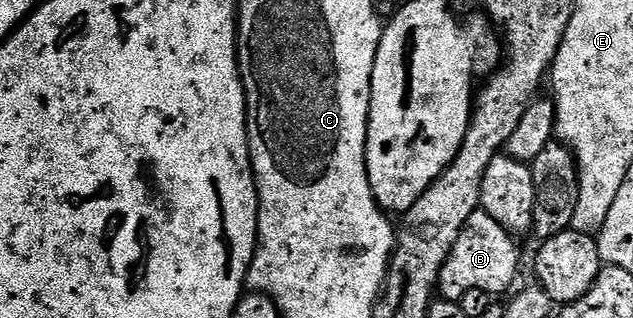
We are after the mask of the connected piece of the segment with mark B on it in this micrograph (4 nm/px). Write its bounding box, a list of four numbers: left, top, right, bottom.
[438,211,520,301]

